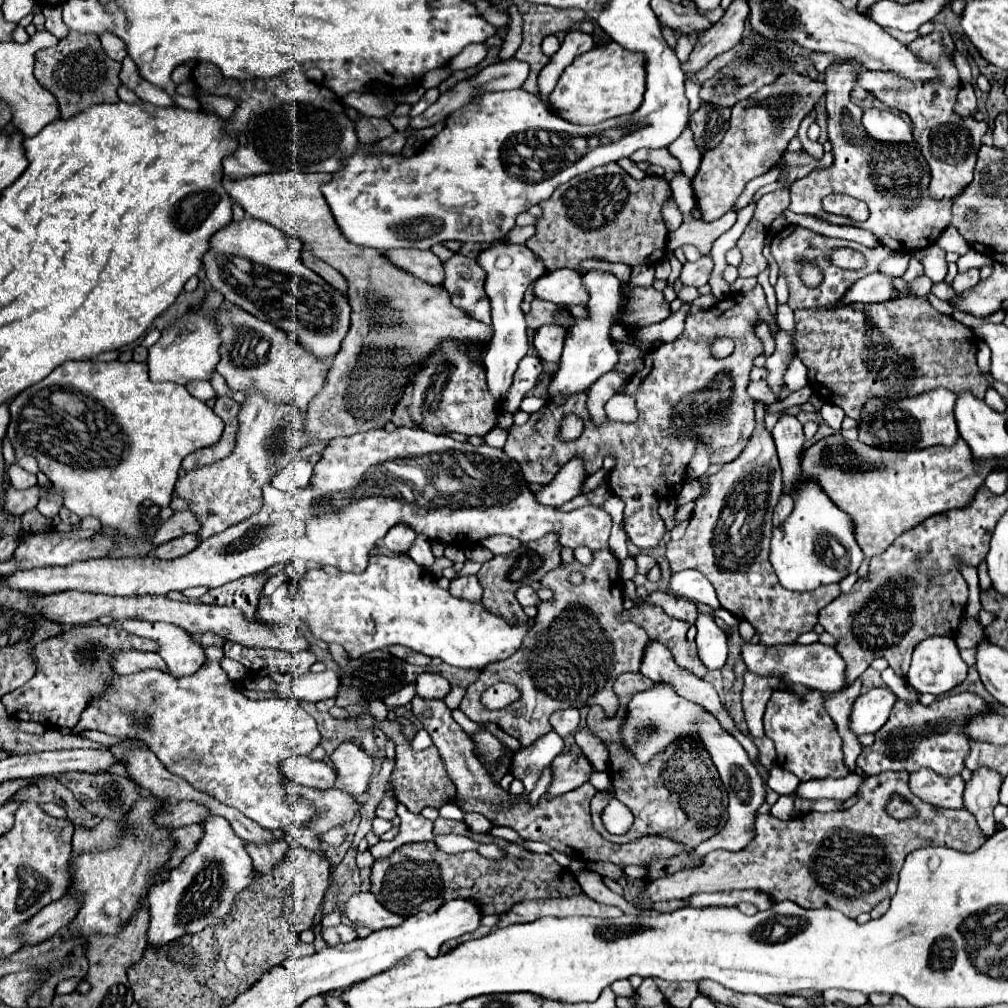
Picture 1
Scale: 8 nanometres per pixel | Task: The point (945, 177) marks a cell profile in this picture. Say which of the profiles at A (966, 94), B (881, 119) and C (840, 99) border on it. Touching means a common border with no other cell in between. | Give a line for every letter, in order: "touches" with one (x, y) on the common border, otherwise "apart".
A: touches (956, 101)
B: touches (891, 109)
C: touches (929, 175)

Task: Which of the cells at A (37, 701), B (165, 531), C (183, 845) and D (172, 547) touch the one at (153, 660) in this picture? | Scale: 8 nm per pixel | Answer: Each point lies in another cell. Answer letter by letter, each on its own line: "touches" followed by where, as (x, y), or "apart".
A: touches (128, 648)
B: apart
C: apart
D: apart

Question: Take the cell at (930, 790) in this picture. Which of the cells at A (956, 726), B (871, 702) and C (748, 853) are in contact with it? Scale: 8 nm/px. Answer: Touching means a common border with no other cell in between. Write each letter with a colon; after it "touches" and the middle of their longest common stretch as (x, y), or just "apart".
A: touches (935, 773)
B: apart
C: touches (927, 802)

